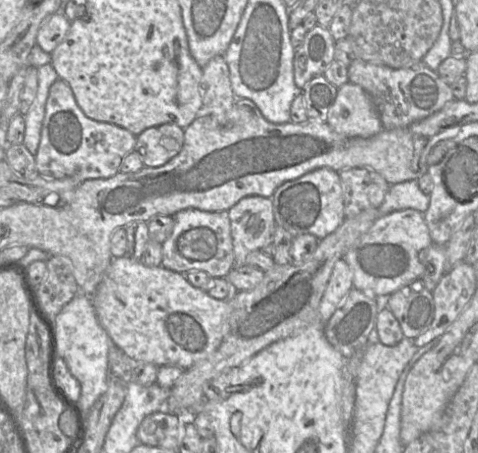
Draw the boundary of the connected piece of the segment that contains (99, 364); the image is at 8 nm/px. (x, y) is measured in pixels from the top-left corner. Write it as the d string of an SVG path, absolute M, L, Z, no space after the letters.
M82 292L64 305L52 322L55 325L58 355L80 383L81 394L77 402L84 418L87 418L91 407L107 390L108 350L114 343L100 325L91 297Z

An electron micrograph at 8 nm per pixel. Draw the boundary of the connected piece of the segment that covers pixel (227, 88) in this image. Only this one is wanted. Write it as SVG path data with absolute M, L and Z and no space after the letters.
M218 55L202 69L202 107L198 116L209 115L219 126L224 127L228 124L228 112L236 100L228 64L223 55Z

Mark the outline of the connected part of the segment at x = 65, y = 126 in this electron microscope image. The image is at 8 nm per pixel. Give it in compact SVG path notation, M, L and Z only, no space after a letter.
M58 78L50 87L41 138L35 155L36 170L45 178L107 179L119 172L124 157L134 150L136 136L115 124L88 118L77 105L70 86Z

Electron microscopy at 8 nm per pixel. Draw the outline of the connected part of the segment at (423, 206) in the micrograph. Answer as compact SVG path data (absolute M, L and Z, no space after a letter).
M417 180L391 184L378 208L379 217L394 211L415 209L424 213L430 204L430 196L422 192Z

